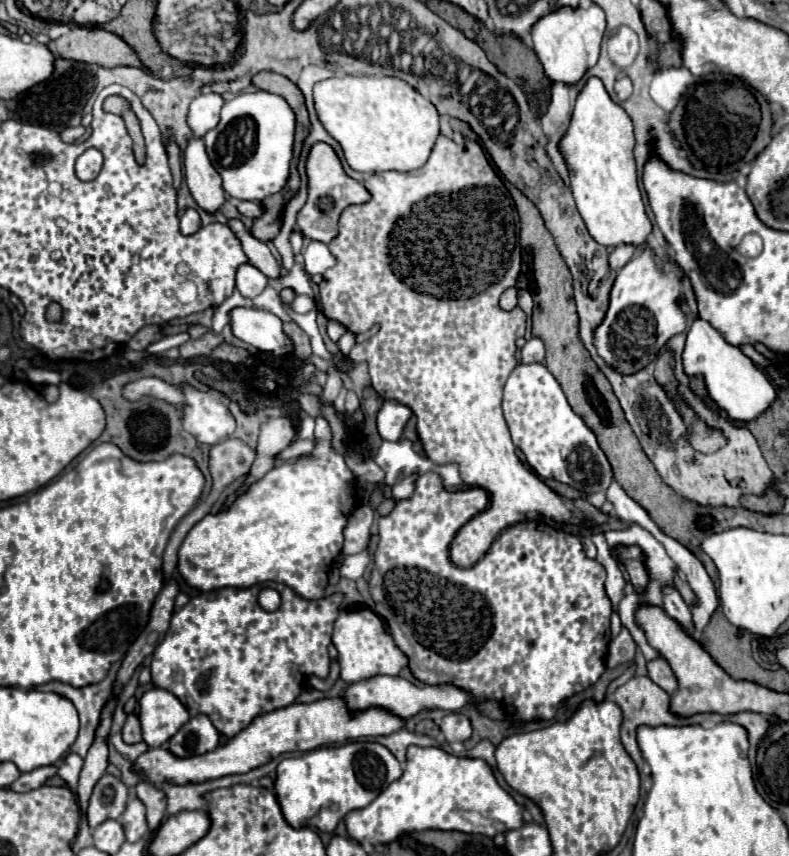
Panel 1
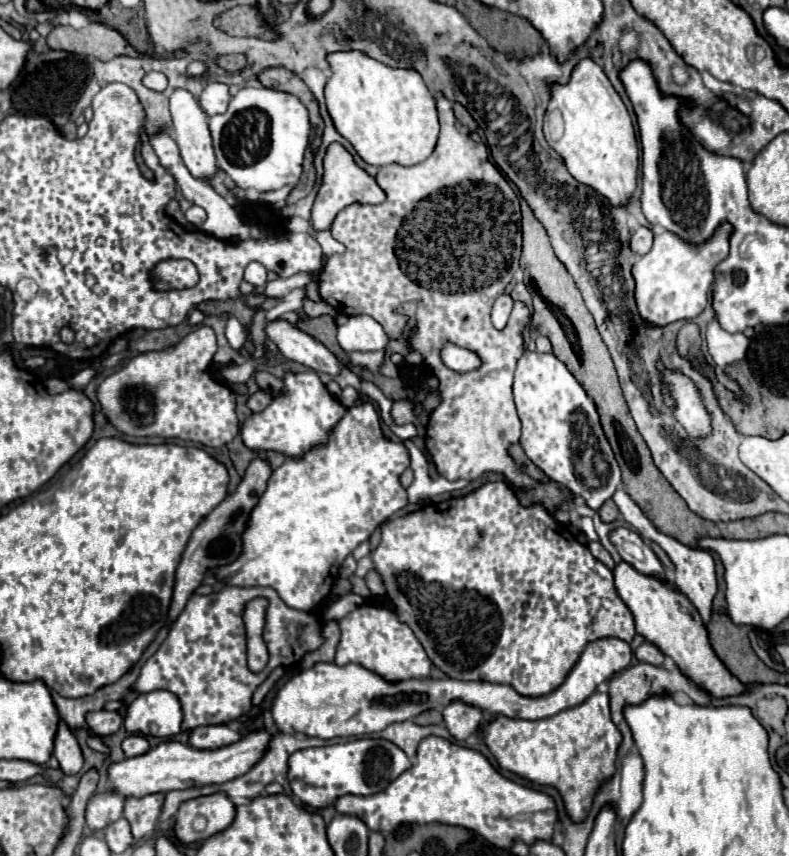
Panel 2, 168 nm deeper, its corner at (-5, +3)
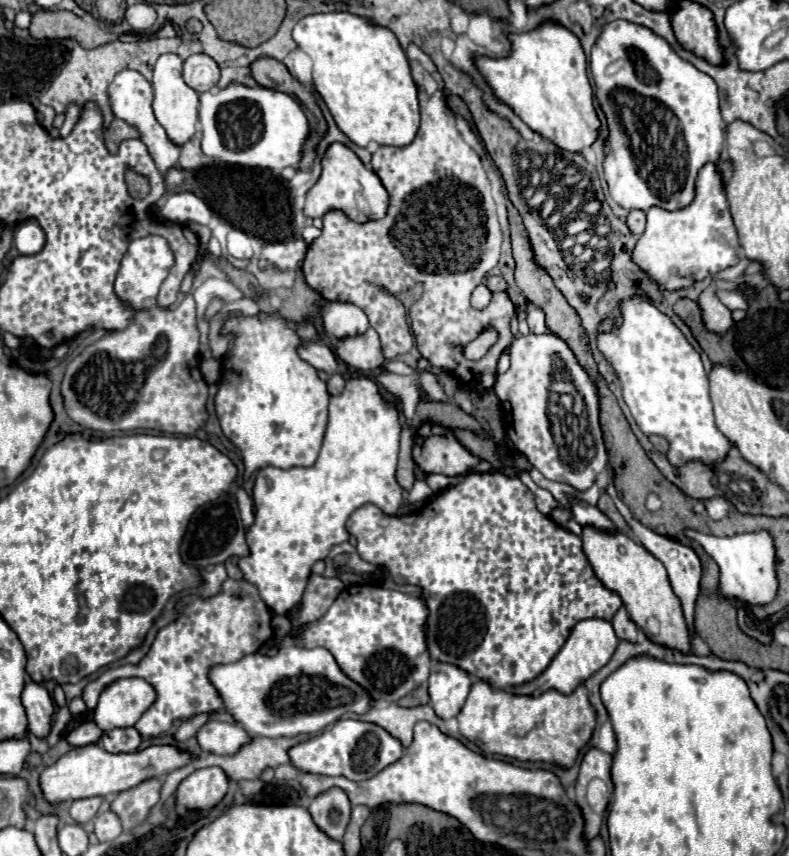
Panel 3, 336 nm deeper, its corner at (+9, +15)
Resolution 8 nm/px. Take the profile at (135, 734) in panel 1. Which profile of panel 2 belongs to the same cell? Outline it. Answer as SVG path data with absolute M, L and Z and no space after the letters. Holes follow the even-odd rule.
M128 735L124 741L122 741L122 749L126 753L126 757L136 757L136 755L142 755L150 749L146 737L142 735Z

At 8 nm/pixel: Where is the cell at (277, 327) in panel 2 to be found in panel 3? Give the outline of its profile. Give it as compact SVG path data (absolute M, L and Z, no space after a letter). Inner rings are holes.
M304 343L300 347L300 357L304 361L308 361L314 369L324 371L328 375L338 373L338 359L336 355L330 351L330 347L326 347L324 343Z

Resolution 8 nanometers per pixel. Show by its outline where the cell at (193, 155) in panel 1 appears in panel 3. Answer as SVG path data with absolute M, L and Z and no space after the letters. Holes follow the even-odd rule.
M174 53L160 55L154 65L154 77L152 77L154 115L176 145L184 145L188 139L192 139L196 135L196 123L198 123L198 93L184 83L182 63L184 61Z

